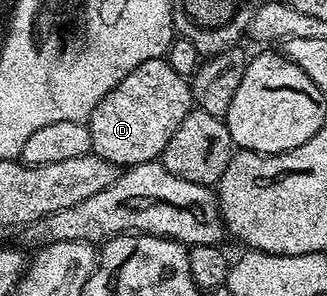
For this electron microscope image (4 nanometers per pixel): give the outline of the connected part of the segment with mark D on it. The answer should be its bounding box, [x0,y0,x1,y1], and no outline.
[86,58,194,167]

